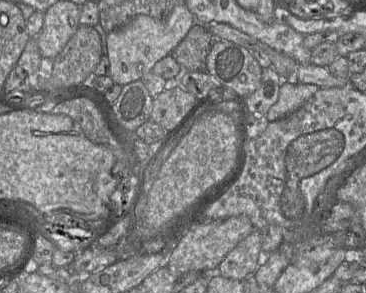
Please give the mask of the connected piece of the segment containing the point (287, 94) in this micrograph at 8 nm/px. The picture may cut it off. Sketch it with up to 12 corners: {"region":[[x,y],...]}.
{"region":[[283,80],[266,118],[273,122],[299,109],[319,89]]}

